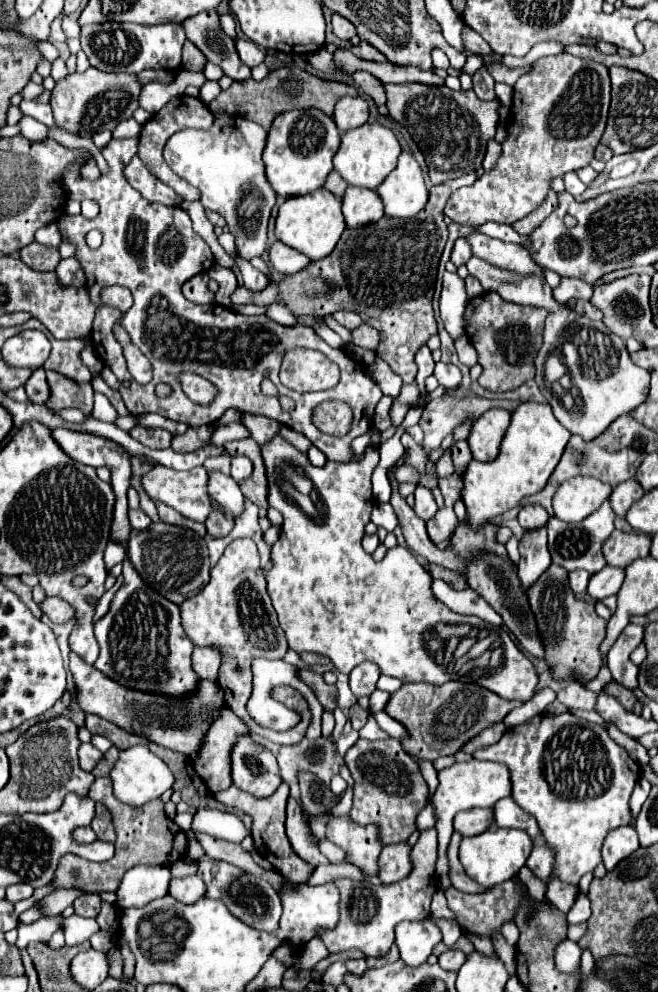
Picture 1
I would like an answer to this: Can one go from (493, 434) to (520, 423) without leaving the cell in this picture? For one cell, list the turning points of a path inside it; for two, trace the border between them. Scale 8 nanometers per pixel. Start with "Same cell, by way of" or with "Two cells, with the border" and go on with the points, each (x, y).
Two cells, with the border (474, 459), (479, 462), (492, 462), (497, 458), (503, 438), (510, 426), (511, 413)

